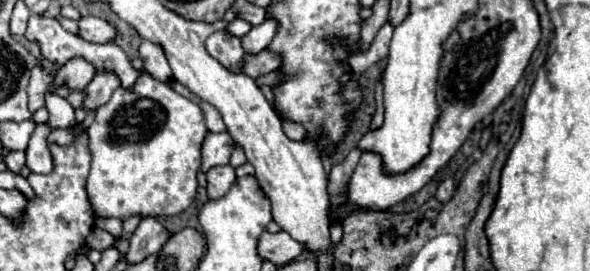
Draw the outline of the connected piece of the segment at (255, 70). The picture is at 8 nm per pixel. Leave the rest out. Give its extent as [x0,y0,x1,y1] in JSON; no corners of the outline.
[244,50,282,78]

